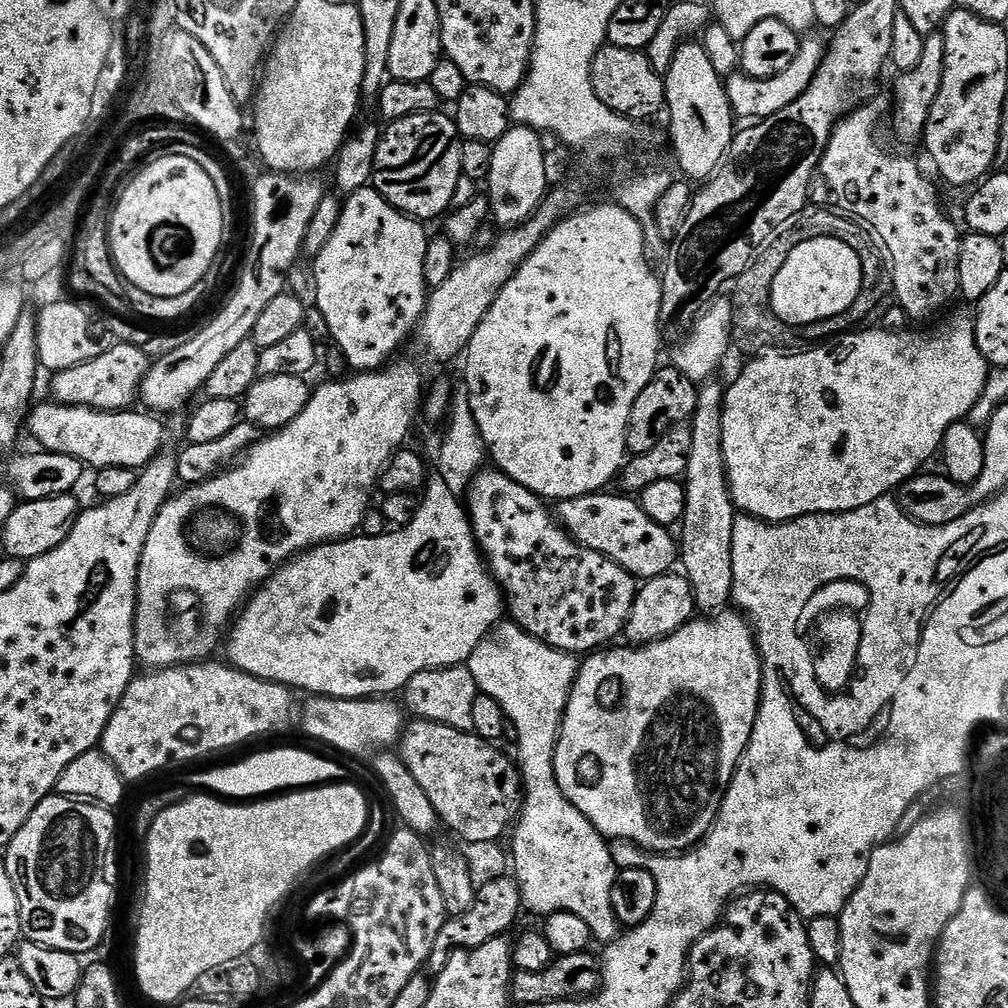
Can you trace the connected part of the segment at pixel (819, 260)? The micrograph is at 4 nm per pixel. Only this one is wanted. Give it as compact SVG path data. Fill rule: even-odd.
M833 236L814 238L794 246L770 289L770 302L781 325L803 326L850 313L860 300L859 291L866 287L864 264L860 260L863 260L861 253Z

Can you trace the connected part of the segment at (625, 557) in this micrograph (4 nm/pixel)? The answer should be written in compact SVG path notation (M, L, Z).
M601 490L590 496L579 496L577 500L561 500L555 505L555 515L579 544L610 558L641 581L673 571L678 564L677 537L648 517L631 495L611 496L610 493Z

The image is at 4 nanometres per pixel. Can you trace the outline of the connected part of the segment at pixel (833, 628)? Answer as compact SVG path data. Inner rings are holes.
M836 580L834 583L821 585L818 594L814 594L804 604L799 614L798 628L802 634L809 633L809 626L817 626L817 635L825 643L820 655L813 657L810 670L815 674L816 681L830 694L845 691L855 675L858 650L861 646L861 630L863 625L854 615L863 613L868 606L869 592L864 584L854 580ZM832 606L846 606L853 614L837 613L834 617L822 616L819 622L814 619L816 614L824 614L824 610Z

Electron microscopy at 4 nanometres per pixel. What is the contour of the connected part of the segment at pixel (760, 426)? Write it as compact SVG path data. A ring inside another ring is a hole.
M971 315L952 316L945 324L940 324L929 332L912 331L885 332L883 327L876 326L869 332L849 331L835 342L808 346L805 352L792 352L789 356L779 356L781 353L773 350L761 352L747 361L748 365L741 370L740 377L732 385L730 383L727 385L722 414L724 469L728 475L728 489L732 495L732 503L741 513L757 516L760 520L767 520L769 524L782 524L786 520L817 516L823 512L858 510L862 506L883 501L882 498L887 492L895 493L900 485L913 479L923 469L920 467L935 452L937 455L941 451L946 430L961 423L967 417L964 415L979 405L980 395L990 375L990 365L978 350L976 322Z

